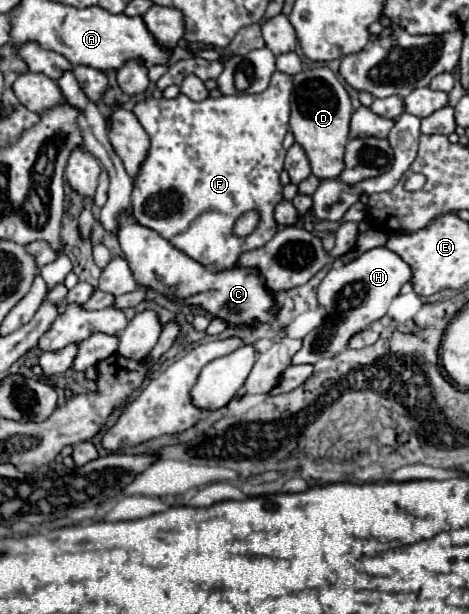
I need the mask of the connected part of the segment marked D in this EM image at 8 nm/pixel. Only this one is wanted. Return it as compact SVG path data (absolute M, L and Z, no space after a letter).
M328 67L308 69L294 75L290 129L296 143L306 151L312 173L320 179L334 179L344 169L344 147L348 143L348 125L352 117L352 103L348 91Z

